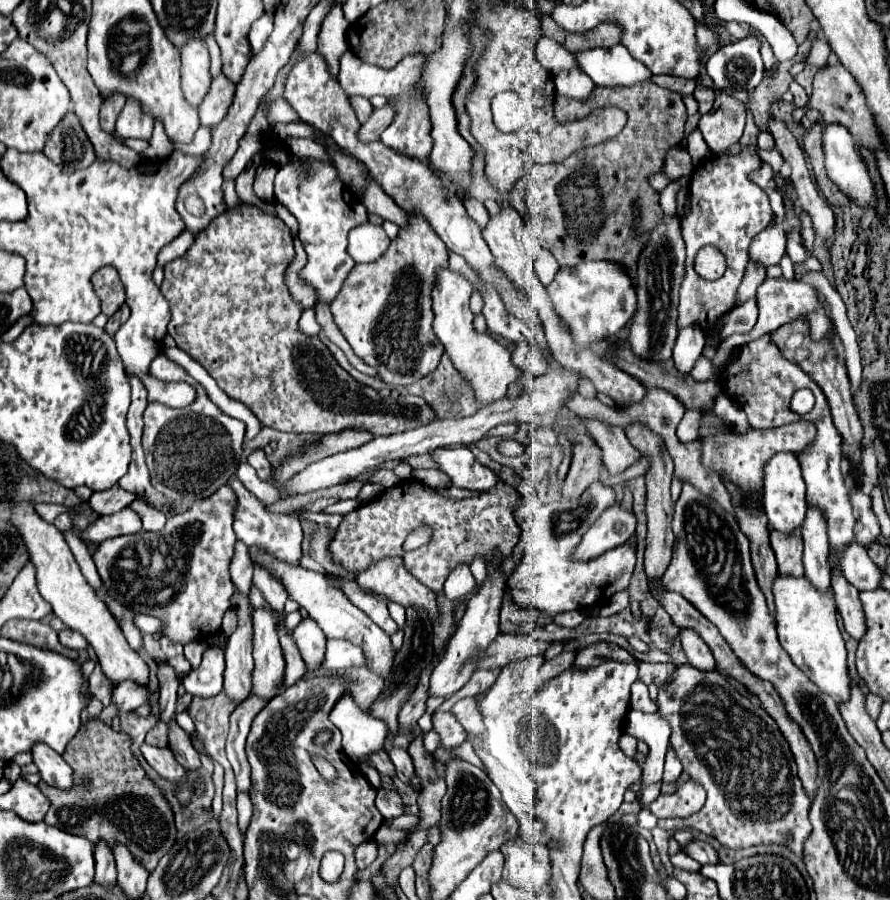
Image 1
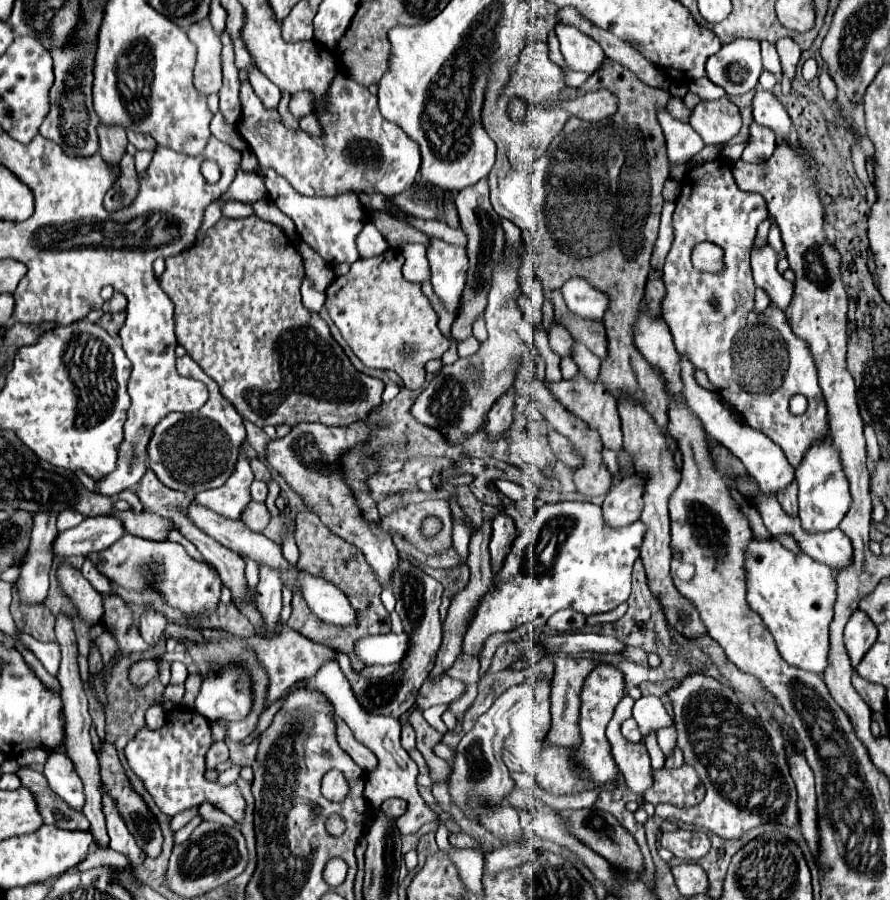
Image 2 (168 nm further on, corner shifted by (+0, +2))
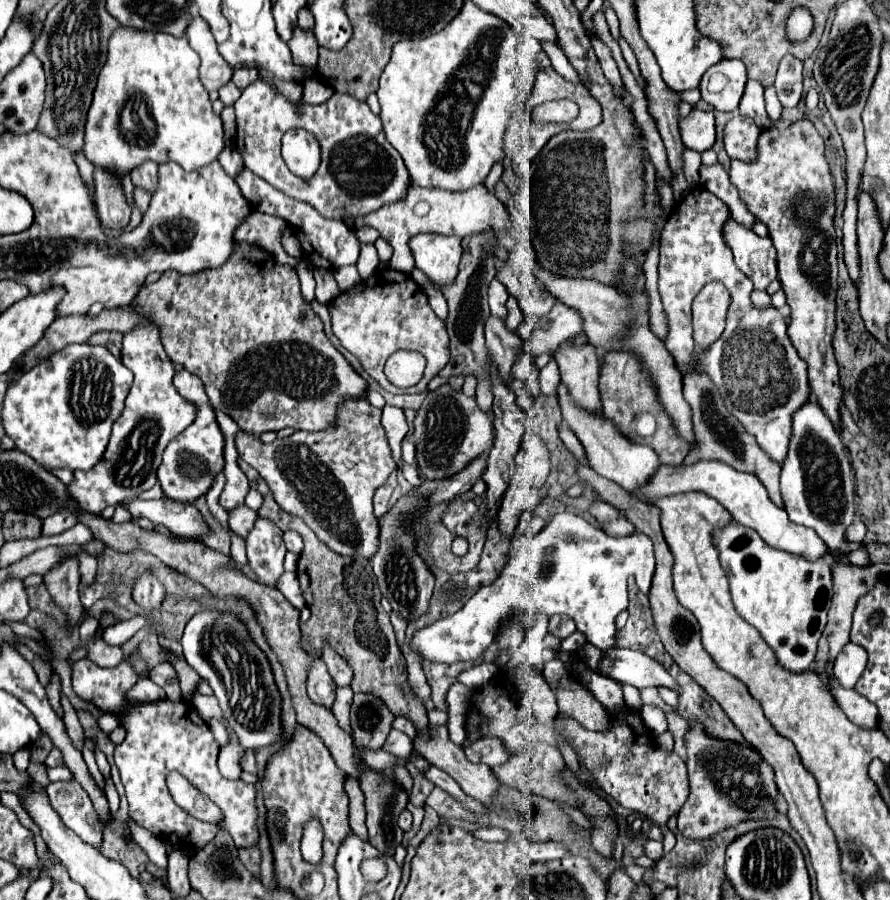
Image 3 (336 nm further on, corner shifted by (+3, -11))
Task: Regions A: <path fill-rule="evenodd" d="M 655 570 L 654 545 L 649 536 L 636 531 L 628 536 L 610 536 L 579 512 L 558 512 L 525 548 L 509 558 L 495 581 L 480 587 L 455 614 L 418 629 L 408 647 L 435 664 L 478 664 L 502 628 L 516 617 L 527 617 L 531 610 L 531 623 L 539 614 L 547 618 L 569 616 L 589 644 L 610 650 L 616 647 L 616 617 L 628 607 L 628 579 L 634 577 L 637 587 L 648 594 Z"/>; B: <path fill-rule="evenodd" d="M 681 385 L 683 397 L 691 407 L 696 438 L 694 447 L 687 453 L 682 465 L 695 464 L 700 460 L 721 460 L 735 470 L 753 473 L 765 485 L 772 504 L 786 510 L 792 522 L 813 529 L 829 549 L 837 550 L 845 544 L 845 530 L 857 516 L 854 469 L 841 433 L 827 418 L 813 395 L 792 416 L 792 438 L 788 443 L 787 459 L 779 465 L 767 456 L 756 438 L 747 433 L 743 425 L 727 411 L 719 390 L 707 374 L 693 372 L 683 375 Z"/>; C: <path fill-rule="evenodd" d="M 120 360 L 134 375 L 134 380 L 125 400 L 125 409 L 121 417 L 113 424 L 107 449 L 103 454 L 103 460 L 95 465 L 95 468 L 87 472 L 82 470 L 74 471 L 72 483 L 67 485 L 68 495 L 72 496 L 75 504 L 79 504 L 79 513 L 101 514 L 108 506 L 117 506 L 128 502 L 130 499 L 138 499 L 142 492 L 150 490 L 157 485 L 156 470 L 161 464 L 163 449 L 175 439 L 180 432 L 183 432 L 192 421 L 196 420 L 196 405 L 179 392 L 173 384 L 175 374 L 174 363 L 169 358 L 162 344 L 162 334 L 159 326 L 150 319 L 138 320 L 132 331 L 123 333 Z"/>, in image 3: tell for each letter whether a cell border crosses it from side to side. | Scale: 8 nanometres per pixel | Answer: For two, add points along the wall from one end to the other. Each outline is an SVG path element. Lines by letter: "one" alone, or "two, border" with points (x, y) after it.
A: one
B: two, border (782, 465), (779, 472), (779, 491), (784, 508)
C: one

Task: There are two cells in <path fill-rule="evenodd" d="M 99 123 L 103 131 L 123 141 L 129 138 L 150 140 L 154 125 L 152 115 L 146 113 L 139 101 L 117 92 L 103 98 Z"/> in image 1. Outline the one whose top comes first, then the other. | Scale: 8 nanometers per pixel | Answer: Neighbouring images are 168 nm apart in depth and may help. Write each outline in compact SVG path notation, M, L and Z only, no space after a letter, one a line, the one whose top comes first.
M117 92L103 98L99 112L99 123L106 133L114 134L118 114L122 112L124 104L126 104L126 99L127 96L118 94Z
M127 96L126 104L116 120L114 135L123 141L129 138L150 140L153 125L152 115L146 113L142 104L135 101L134 97Z

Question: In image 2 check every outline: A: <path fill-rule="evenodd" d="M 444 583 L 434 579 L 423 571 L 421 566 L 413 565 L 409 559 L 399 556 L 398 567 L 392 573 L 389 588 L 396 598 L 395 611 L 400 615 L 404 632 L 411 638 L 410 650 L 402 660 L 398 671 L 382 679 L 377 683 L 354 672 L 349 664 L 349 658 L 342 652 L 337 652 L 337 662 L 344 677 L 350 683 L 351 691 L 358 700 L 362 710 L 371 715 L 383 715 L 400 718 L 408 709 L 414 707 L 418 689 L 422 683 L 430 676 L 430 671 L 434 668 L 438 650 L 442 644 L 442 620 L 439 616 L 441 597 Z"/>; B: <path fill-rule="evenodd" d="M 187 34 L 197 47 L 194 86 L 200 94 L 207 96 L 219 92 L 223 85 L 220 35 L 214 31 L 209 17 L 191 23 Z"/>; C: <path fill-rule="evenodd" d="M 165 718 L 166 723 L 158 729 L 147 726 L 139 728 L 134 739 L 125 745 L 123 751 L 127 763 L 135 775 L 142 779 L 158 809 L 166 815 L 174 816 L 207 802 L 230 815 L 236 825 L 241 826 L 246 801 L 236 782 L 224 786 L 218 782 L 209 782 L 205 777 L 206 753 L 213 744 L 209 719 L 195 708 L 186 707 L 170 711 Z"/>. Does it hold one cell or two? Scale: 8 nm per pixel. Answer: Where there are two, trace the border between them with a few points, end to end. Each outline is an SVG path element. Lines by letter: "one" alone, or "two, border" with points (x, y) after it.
A: one
B: one
C: one

